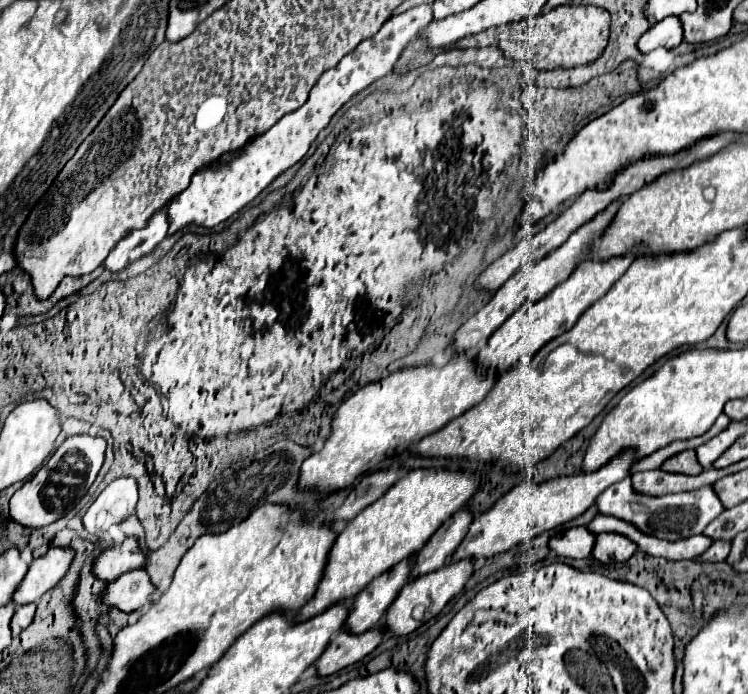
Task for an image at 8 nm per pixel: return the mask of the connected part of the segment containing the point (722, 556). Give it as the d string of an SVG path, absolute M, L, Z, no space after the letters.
M715 541L699 559L701 561L725 561L731 551L731 541Z

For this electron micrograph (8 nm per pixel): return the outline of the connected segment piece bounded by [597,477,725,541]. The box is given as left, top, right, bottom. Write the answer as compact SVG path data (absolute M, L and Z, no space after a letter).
M631 477L611 485L607 491L603 491L597 497L597 507L599 513L605 515L615 515L619 519L635 523L643 533L653 531L649 535L675 541L683 537L691 537L697 533L703 533L705 527L721 513L725 511L723 503L719 501L719 495L715 495L715 489L711 485L695 489L695 491L685 491L685 493L675 493L675 495L661 495L661 497L651 497L651 495L635 495L635 489L631 487Z

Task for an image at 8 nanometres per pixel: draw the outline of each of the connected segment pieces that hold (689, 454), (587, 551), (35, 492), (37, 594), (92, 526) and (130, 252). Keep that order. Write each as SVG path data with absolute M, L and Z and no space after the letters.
M681 451L673 457L669 457L663 465L663 471L671 471L671 473L685 473L685 475L697 475L703 471L703 467L697 461L695 451Z
M571 527L567 531L561 531L551 537L549 547L559 557L573 557L573 559L585 559L591 555L595 547L597 535L591 535L587 527Z
M71 435L67 437L59 449L47 459L47 465L43 465L29 481L23 483L19 491L11 497L11 517L13 521L25 525L25 527L45 527L59 517L63 517L67 511L71 511L77 501L87 493L91 483L95 481L103 459L105 459L105 447L107 441L103 437L93 435Z
M51 547L43 557L33 559L23 583L13 593L13 601L17 605L39 601L67 575L73 557L75 551L71 547Z
M119 477L109 483L83 517L83 525L89 533L107 531L111 525L121 523L125 517L135 513L139 499L139 487L133 477Z
M167 203L147 221L147 227L139 231L129 231L105 259L105 267L111 271L121 271L127 263L139 259L141 255L155 249L155 245L167 235Z

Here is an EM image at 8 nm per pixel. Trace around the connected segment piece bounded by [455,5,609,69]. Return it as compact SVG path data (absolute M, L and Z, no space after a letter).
M561 5L551 9L545 15L537 15L515 23L499 25L499 31L483 31L475 37L467 37L455 43L455 47L487 47L487 45L497 45L505 57L509 59L521 59L521 61L531 61L537 69L557 69L557 67L575 67L575 65L585 65L593 59L597 59L609 39L609 13L603 7L595 5Z

